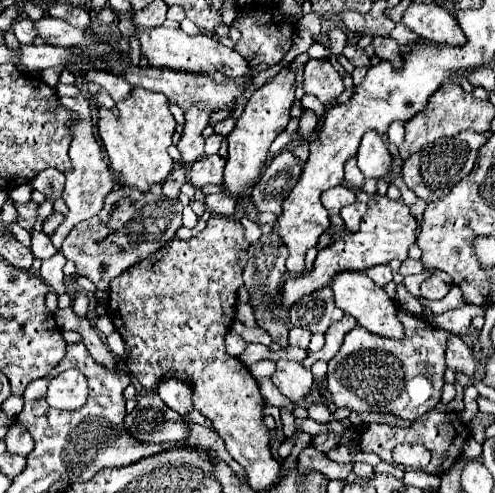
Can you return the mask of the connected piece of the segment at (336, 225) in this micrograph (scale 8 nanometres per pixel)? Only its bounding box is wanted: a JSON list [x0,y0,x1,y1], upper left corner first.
[322,186,356,234]

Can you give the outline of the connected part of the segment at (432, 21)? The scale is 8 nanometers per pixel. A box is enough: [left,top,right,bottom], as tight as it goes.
[402,4,466,46]

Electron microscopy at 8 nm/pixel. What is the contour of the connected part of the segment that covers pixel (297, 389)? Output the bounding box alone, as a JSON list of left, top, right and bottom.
[270,360,312,402]

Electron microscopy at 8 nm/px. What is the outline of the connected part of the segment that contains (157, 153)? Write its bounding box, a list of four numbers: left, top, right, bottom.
[98,86,176,192]

